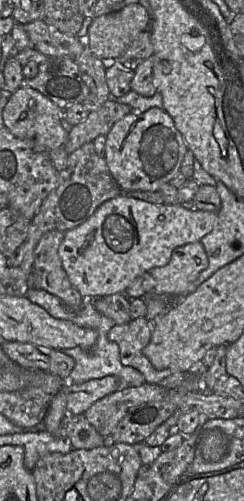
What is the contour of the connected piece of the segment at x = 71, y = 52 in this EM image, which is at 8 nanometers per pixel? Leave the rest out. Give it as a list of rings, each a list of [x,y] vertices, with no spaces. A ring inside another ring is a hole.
[[[42,19],[23,24],[35,49],[48,57],[69,56],[78,58],[85,49],[85,40],[65,34]]]

